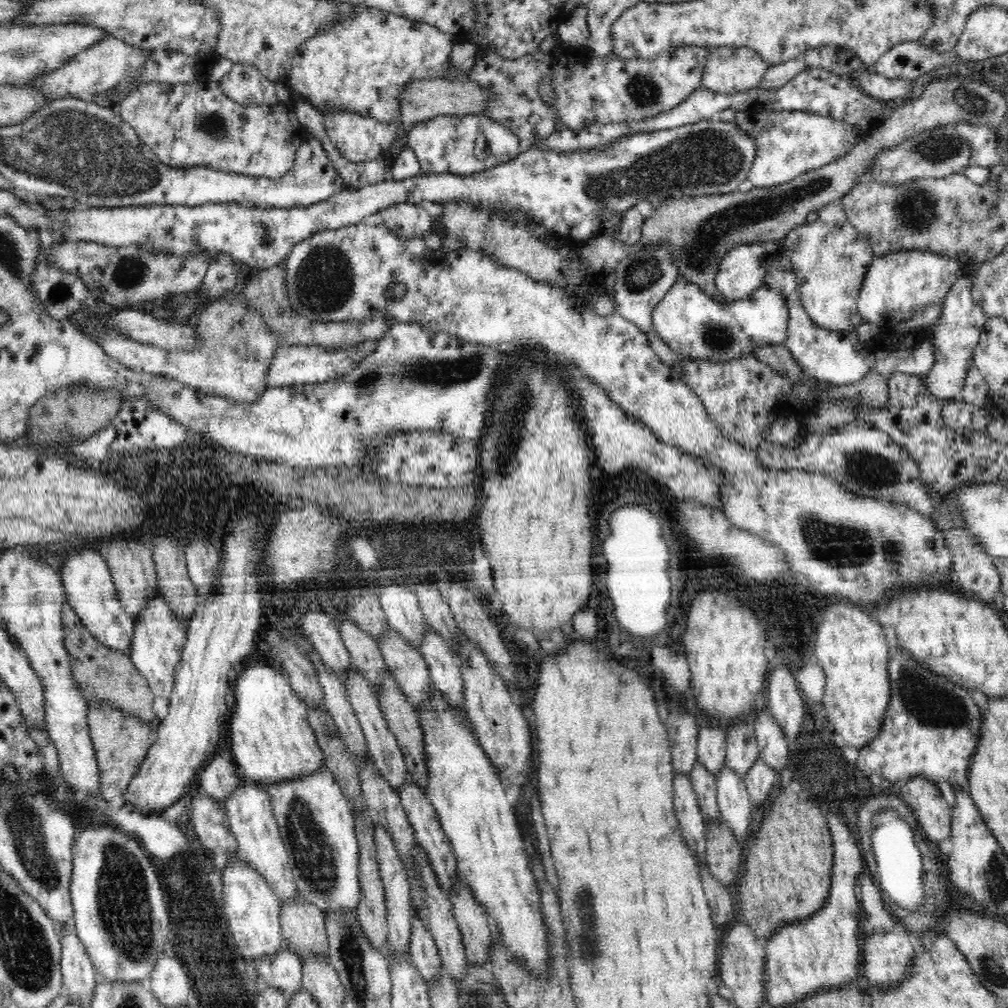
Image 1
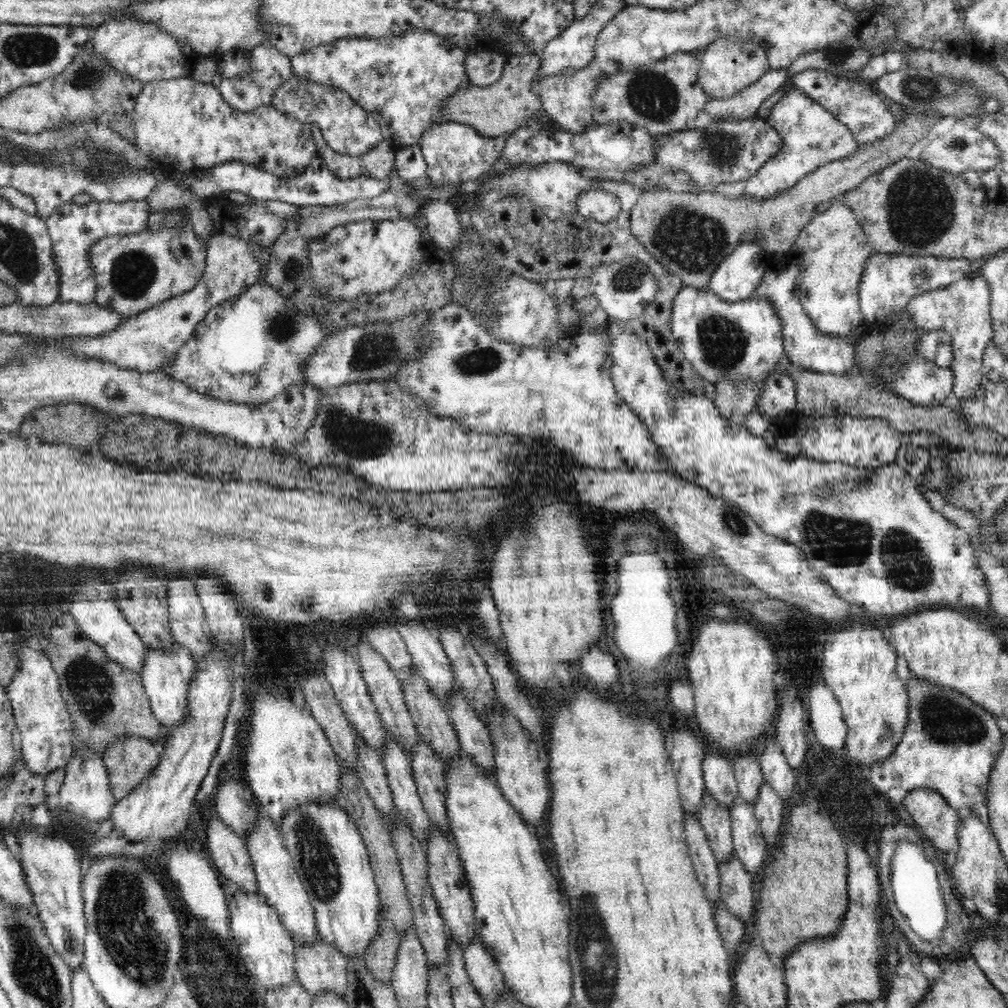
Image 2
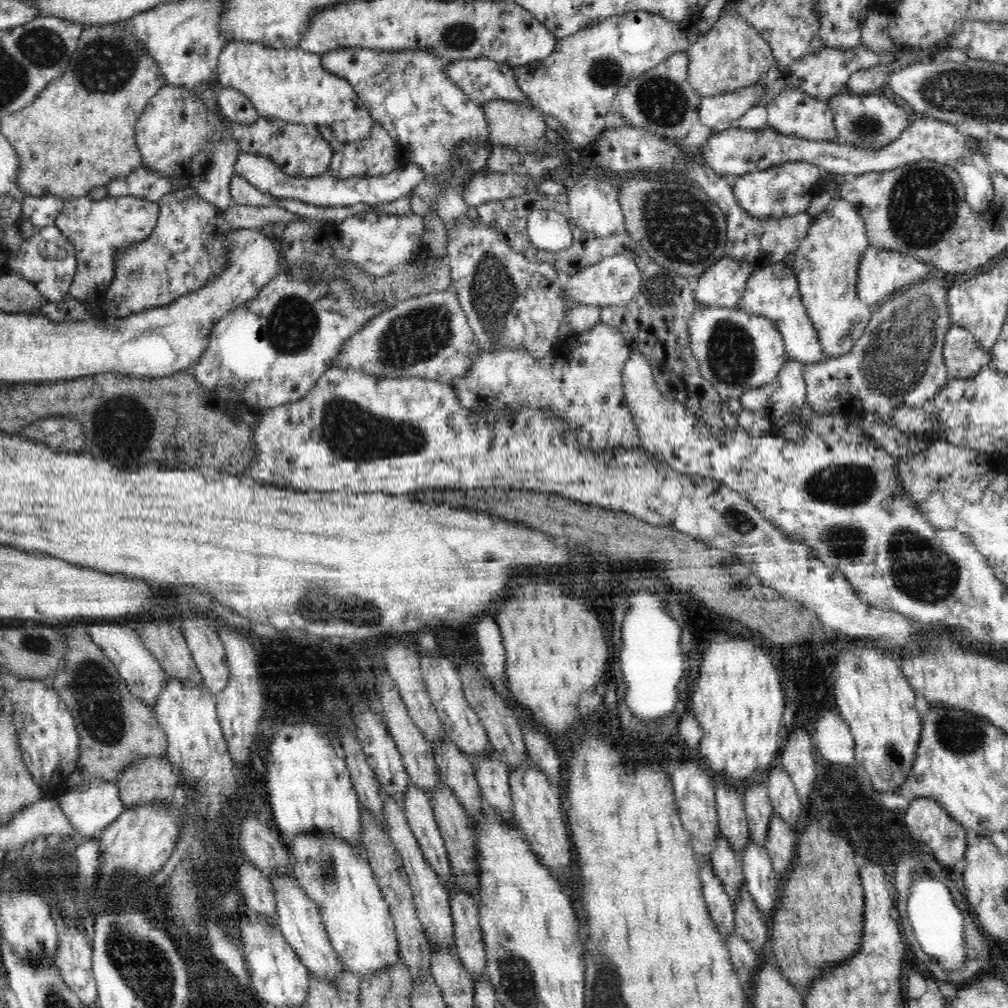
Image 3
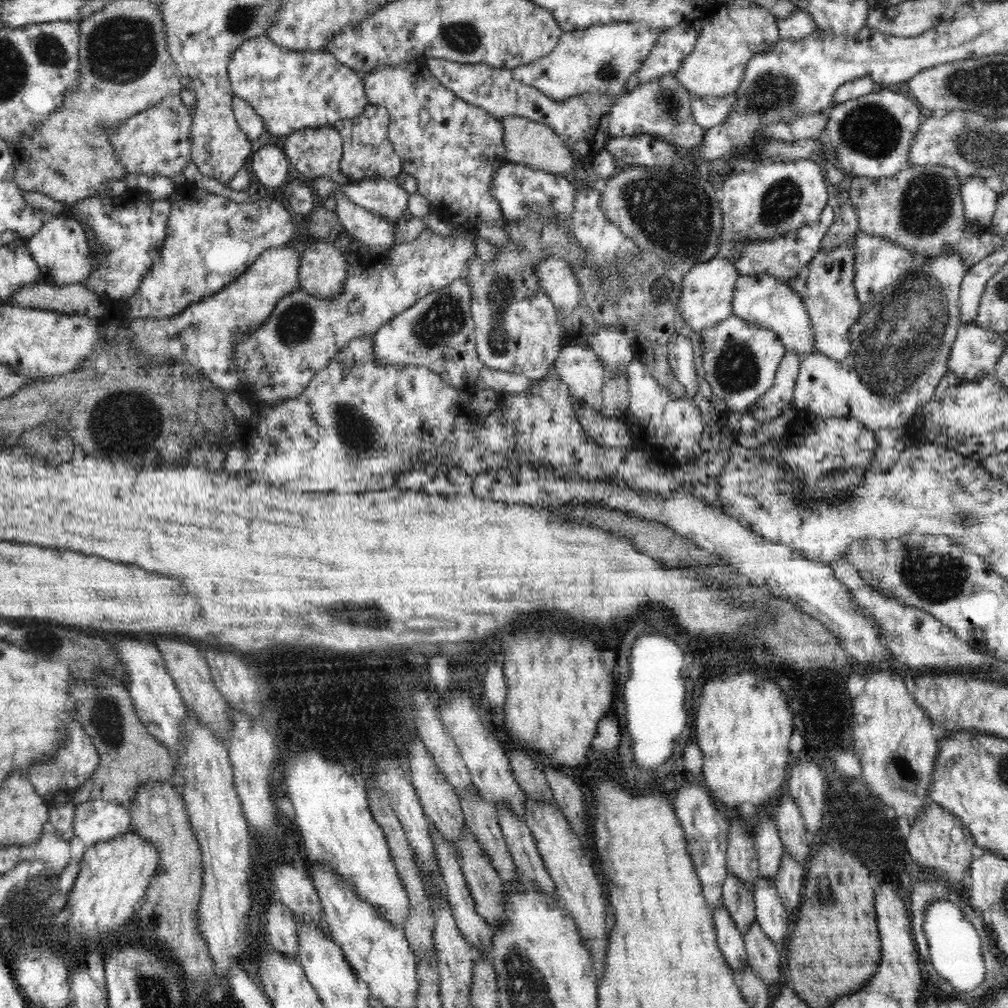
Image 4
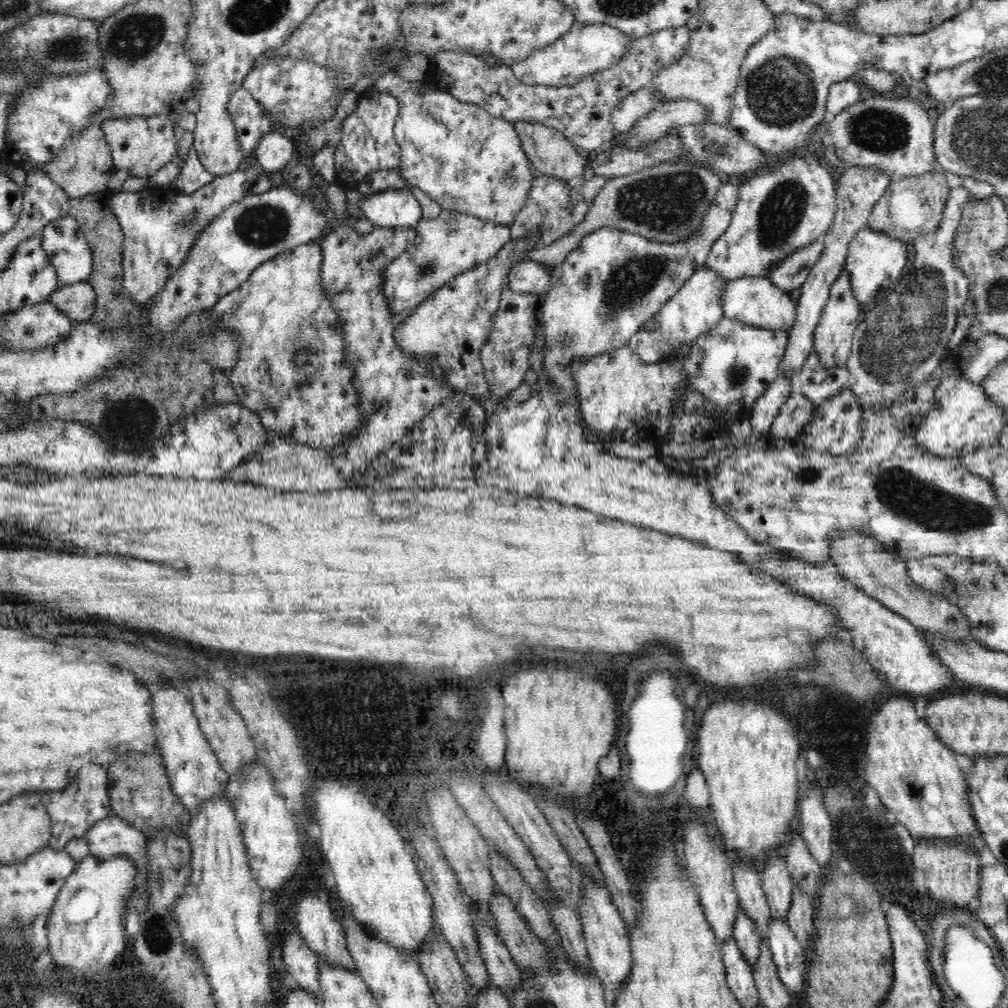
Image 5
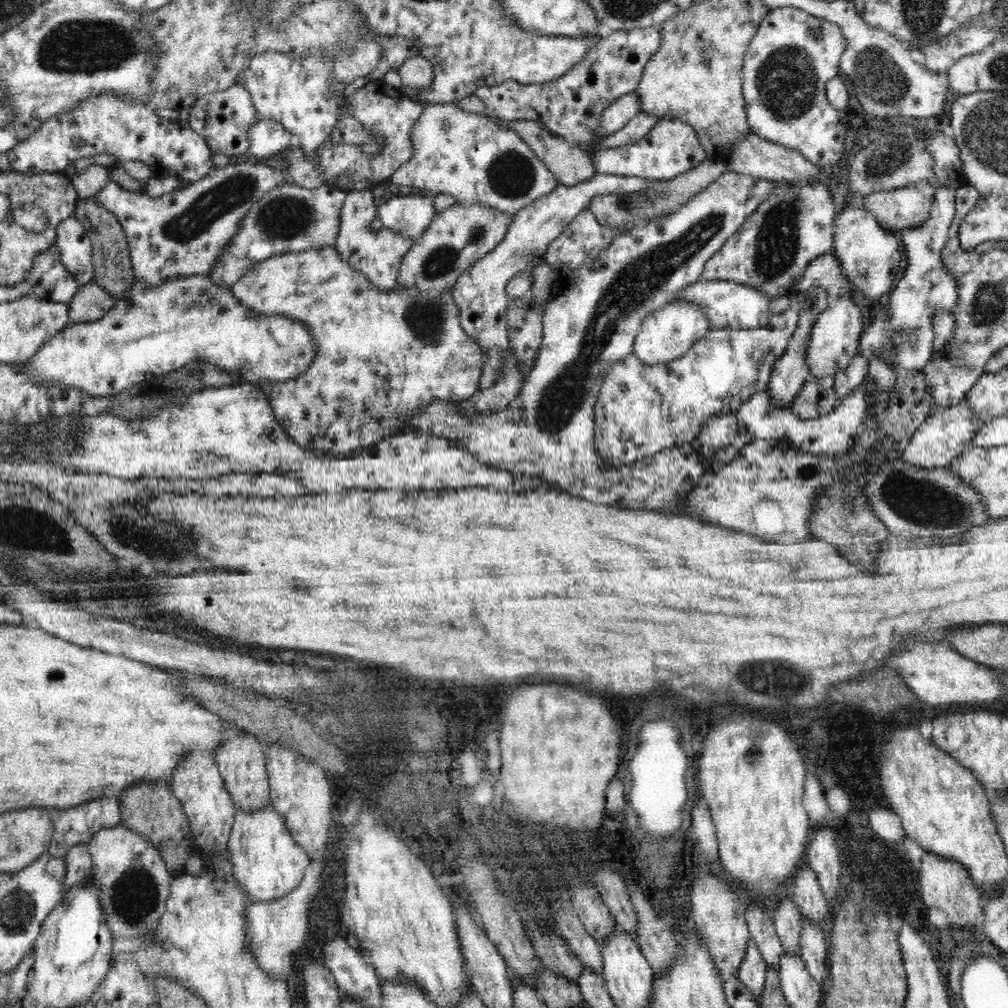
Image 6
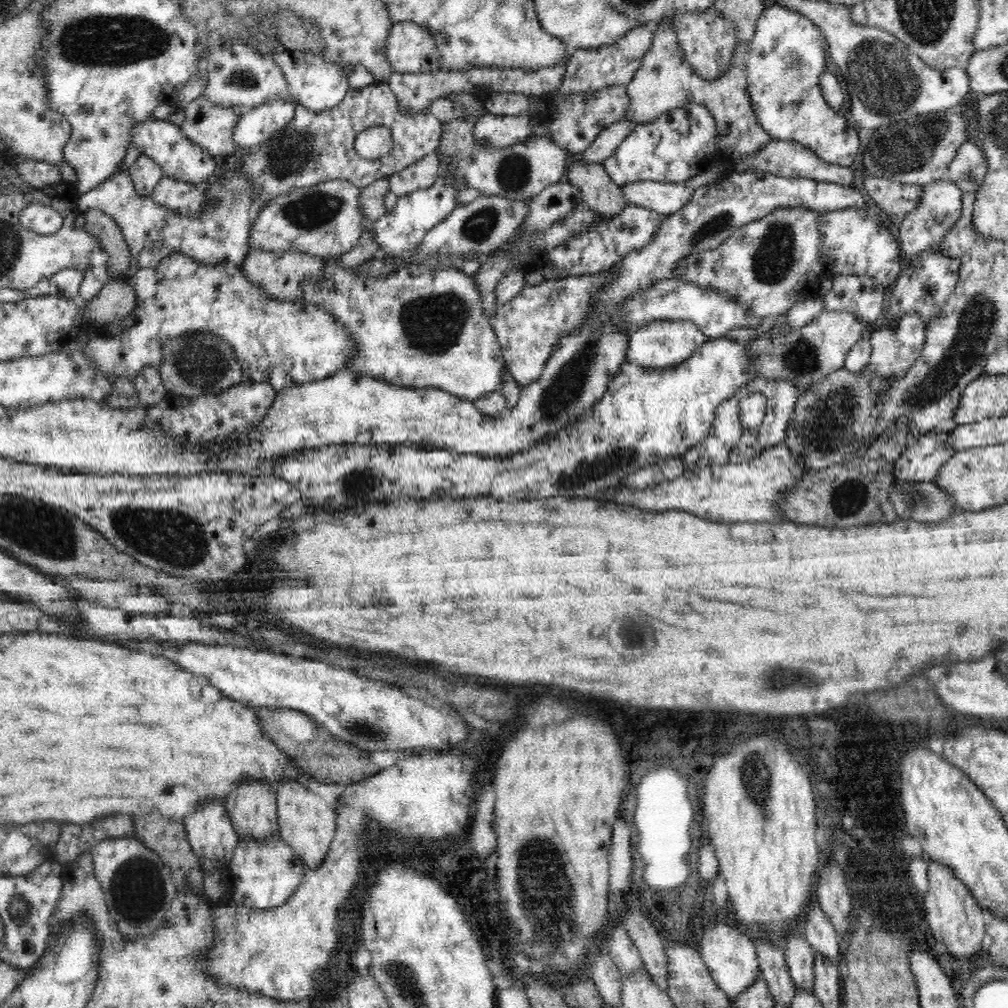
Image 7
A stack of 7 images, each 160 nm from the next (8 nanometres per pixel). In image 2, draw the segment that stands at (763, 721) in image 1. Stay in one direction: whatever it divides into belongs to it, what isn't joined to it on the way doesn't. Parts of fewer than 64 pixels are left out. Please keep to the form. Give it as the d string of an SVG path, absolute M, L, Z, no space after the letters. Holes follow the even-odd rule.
M768 738L764 742L763 751L758 759L765 780L772 785L772 789L786 802L796 789L796 775L794 775L794 770L786 760L784 751L777 743L776 738Z

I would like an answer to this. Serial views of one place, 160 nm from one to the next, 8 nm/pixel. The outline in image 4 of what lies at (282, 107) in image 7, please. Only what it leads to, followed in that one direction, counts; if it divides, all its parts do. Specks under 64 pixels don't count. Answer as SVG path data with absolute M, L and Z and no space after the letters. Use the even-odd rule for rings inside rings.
M267 143L252 154L252 168L264 188L281 188L288 178L289 160L284 151L274 143Z

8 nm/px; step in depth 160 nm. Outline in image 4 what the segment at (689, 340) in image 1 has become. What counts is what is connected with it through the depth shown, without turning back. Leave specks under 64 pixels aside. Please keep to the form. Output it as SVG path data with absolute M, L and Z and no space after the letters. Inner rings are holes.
M734 314L705 328L701 335L705 378L716 400L724 402L734 418L756 404L775 381L777 370L786 353L779 336L772 330L756 326Z

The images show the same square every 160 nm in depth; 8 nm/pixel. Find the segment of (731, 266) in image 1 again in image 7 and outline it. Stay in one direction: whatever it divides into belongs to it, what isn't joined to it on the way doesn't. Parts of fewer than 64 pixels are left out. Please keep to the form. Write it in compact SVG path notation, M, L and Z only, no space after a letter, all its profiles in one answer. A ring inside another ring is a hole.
M655 320L628 333L626 361L644 368L666 368L680 364L707 341L700 328L690 320Z

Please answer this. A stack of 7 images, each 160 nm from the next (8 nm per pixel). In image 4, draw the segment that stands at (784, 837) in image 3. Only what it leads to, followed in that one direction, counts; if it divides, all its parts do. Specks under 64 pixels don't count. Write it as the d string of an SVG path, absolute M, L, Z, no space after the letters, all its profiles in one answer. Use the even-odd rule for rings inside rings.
M784 849L778 874L775 876L775 886L784 906L794 918L800 908L802 900L801 888L804 884L805 867L802 867L791 855Z

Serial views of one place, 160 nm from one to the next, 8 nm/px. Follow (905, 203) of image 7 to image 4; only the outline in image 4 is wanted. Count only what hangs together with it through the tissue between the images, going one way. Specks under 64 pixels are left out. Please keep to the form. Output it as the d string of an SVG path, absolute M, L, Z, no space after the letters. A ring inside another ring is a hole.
M931 164L912 165L896 176L880 177L876 180L848 175L847 184L850 187L849 201L854 203L858 217L860 217L859 230L868 236L884 238L927 258L938 258L940 254L944 254L948 250L955 250L960 258L963 258L964 266L968 266L968 268L978 264L989 254L1002 248L1004 244L1005 235L996 236L992 240L990 238L982 240L982 231L974 233L968 227L964 213L964 201L960 194L960 178L952 168Z

